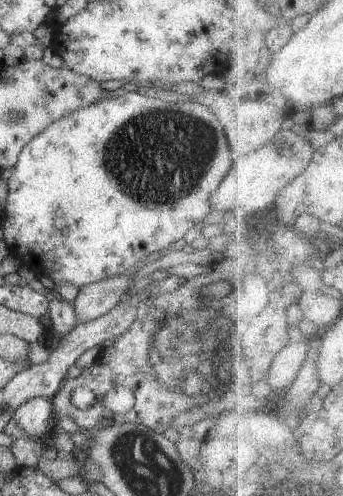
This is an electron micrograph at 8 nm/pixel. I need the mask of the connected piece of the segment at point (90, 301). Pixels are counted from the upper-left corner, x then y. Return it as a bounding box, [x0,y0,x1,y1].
[73,275,133,323]

